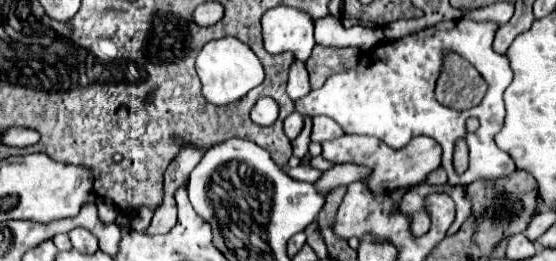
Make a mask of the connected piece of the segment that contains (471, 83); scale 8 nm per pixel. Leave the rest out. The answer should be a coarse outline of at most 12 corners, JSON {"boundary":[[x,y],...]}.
{"boundary":[[445,54],[435,86],[457,110],[483,100],[487,84],[465,58]]}

